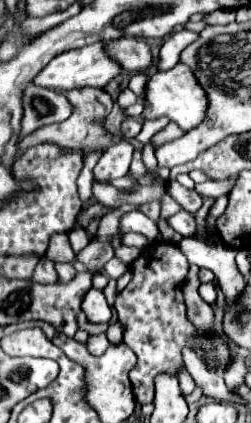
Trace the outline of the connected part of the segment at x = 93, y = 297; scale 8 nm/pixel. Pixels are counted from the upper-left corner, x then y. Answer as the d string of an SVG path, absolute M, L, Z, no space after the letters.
M92 288L88 292L88 296L84 297L82 301L82 310L88 316L90 322L110 322L110 306L106 304L106 296L102 290Z

